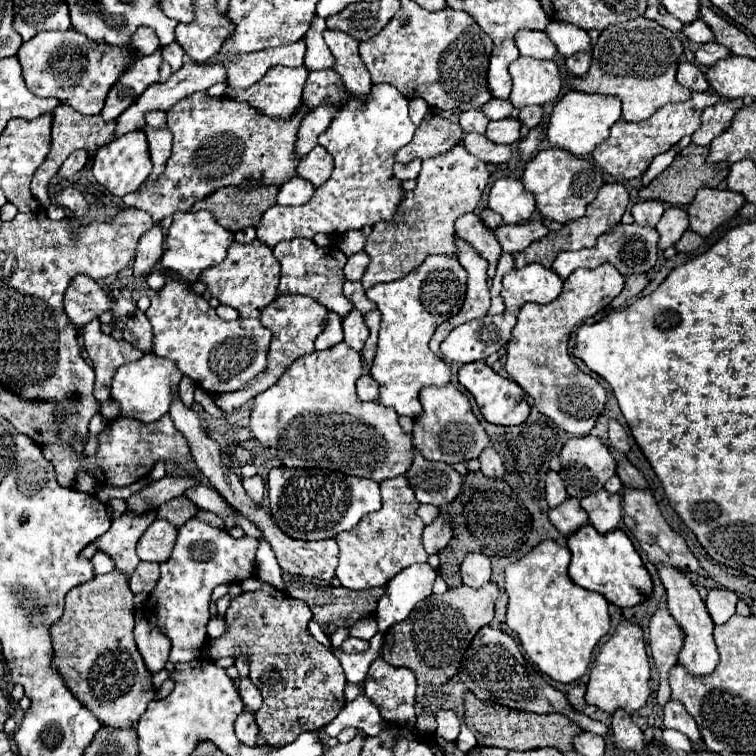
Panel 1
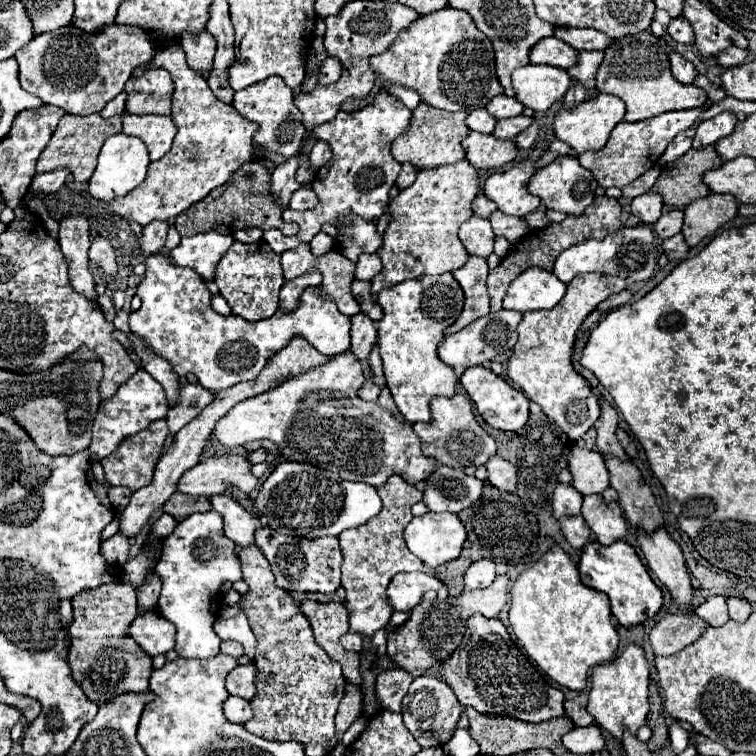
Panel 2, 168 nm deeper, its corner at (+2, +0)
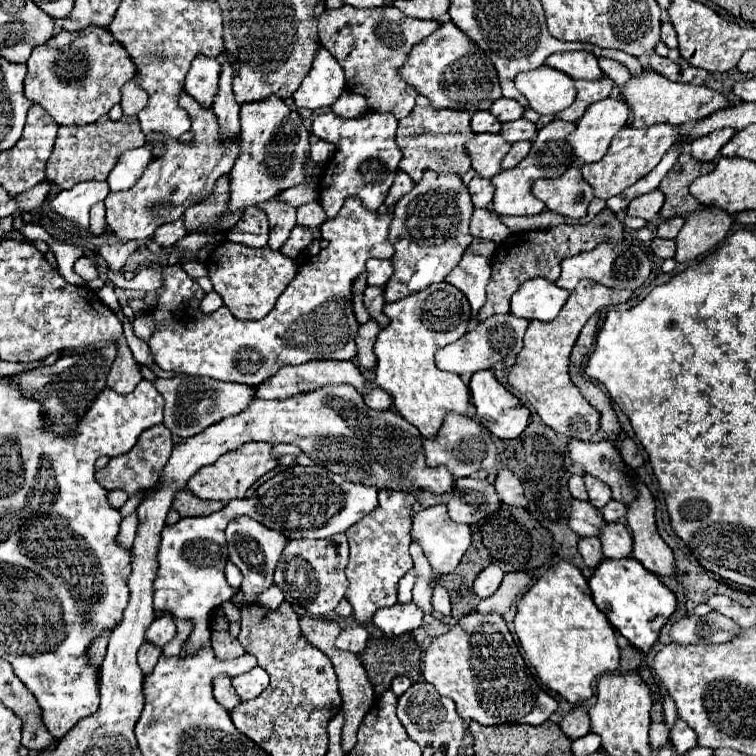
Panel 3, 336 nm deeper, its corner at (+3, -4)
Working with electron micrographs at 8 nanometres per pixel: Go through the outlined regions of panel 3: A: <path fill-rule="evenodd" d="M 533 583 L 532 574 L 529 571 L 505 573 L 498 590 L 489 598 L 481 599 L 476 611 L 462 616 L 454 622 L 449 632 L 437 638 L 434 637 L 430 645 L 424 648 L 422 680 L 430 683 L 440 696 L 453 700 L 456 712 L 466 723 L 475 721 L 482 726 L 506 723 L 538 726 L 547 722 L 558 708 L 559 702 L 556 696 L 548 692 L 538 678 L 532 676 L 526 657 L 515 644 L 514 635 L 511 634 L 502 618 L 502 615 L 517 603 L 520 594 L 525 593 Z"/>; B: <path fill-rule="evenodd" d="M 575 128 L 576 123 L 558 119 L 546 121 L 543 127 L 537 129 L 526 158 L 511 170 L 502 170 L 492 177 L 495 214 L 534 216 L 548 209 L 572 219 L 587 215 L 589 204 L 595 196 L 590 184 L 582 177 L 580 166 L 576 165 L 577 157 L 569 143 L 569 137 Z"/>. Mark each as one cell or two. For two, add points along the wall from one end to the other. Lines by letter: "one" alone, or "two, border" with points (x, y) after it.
A: two, border (474, 611), (480, 613), (493, 611), (501, 615)
B: two, border (576, 165), (571, 166), (555, 178), (540, 178), (531, 186), (531, 191), (546, 208)

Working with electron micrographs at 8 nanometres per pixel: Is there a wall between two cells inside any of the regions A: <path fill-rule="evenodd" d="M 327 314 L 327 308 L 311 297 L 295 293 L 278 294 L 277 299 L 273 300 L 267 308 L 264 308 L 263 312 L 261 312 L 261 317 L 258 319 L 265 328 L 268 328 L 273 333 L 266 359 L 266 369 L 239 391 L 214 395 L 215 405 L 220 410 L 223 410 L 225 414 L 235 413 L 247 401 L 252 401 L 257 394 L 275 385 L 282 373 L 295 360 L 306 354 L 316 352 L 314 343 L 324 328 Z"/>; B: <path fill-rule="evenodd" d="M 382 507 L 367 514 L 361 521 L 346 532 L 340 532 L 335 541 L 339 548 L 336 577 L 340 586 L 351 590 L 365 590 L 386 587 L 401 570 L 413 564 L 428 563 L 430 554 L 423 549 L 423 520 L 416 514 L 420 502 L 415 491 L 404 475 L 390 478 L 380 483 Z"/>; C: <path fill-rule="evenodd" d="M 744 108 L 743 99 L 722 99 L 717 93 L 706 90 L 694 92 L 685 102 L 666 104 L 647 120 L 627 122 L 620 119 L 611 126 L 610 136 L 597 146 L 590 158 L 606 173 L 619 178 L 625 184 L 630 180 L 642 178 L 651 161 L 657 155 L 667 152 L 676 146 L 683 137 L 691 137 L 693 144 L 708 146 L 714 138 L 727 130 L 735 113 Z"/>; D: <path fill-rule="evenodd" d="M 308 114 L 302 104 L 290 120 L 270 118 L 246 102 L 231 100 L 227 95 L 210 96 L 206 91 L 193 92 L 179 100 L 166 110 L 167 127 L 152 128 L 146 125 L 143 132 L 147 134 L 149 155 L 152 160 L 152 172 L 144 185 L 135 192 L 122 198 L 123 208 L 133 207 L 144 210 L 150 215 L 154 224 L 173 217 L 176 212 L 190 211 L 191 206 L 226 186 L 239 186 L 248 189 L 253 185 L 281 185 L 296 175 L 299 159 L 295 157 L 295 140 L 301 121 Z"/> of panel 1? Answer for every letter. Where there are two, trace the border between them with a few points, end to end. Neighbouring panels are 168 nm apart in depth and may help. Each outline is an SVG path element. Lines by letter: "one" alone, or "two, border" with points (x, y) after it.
A: one
B: one
C: two, border (722, 99), (708, 106), (702, 112), (700, 126), (689, 136)
D: two, border (167, 126), (172, 134), (171, 153), (159, 177), (153, 182), (144, 185)

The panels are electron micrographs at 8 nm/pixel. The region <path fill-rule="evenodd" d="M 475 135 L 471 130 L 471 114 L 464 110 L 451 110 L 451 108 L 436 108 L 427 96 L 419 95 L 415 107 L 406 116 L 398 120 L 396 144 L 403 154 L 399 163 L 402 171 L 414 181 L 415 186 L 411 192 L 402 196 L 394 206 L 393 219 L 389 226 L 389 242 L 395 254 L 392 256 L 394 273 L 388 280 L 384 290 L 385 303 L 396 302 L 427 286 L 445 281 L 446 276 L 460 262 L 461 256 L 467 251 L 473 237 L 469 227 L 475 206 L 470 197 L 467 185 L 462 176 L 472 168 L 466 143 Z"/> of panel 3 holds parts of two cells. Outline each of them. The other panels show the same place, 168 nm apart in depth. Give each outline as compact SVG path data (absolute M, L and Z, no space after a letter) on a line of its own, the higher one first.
M419 95L415 107L406 116L398 120L396 144L403 154L399 163L402 171L414 183L420 182L425 171L434 171L438 174L457 174L464 176L472 168L466 143L475 135L471 130L471 114L464 110L451 110L451 108L436 108L427 96Z
M424 172L422 180L415 183L413 190L394 206L388 236L395 250L391 258L394 273L383 287L385 303L396 302L445 281L472 243L469 227L474 209L470 191L462 177Z

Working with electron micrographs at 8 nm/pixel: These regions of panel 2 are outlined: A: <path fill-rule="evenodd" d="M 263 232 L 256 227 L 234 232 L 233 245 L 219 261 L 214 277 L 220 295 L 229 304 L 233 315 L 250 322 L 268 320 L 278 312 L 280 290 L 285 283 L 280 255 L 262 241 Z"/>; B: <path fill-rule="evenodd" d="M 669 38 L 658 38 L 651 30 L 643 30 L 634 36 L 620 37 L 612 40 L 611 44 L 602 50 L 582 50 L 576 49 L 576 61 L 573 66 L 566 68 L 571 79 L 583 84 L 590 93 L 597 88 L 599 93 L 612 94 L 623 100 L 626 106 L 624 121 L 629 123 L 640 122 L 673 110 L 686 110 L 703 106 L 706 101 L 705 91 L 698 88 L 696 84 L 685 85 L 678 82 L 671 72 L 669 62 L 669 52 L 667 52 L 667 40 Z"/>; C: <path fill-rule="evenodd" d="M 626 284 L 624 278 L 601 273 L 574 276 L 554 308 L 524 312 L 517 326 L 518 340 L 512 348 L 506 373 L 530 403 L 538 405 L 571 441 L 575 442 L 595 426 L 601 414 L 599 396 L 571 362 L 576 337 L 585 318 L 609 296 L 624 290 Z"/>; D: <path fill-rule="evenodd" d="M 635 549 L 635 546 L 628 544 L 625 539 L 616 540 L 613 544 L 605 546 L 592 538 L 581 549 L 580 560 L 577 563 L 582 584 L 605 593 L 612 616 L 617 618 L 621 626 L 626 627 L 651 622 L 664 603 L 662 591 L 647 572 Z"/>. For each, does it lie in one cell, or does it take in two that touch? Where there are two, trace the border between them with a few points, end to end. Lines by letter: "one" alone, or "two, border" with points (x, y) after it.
A: two, border (234, 240), (236, 239), (244, 243), (261, 241)
B: two, border (604, 51), (594, 76), (596, 87)
C: one
D: one

